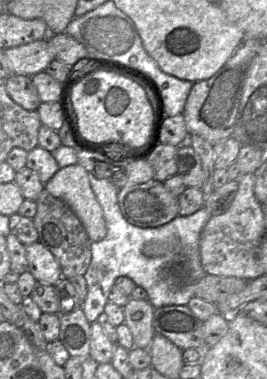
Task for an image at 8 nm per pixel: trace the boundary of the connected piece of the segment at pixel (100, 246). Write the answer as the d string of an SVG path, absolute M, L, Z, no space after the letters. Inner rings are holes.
M88 173L88 179L97 201L102 207L107 228L107 233L103 240L91 243L91 263L84 274L87 284L87 296L81 303L81 309L89 323L96 322L99 315L104 312L105 305L109 302L108 296L110 290L115 285L115 280L121 276L130 278L137 286L142 287L147 292L147 299L154 308L163 306L187 306L190 299L195 297L197 283L207 275L201 264L199 239L204 226L212 217L211 211L206 207L201 207L191 215L178 215L173 220L162 226L156 228L140 228L130 224L123 217L117 201L119 188L114 182L106 179L98 179L91 173ZM186 263L191 264L192 280L196 283L195 286L190 286L180 291L180 293L177 294L176 299L160 299L160 297L167 296L166 292L173 292L174 290L171 291L171 289L176 285L175 283L165 282L165 270L163 270L163 268L172 264L185 265Z

